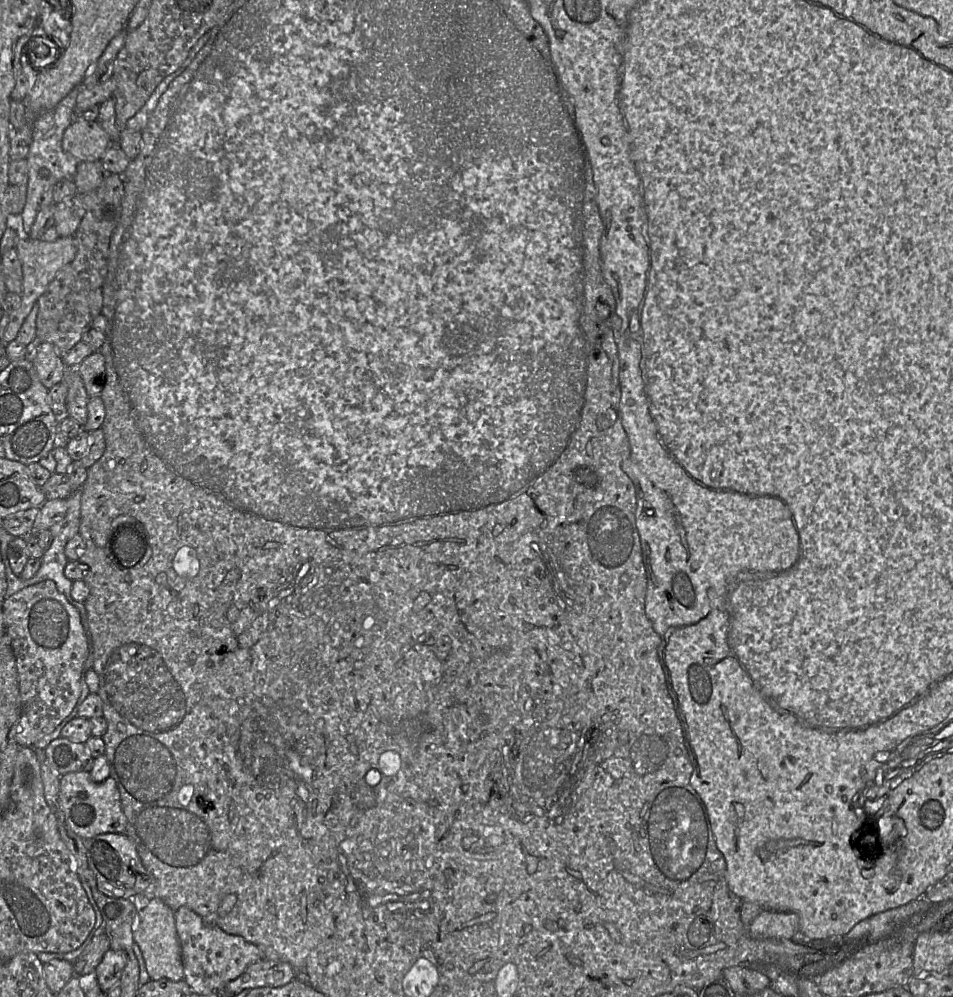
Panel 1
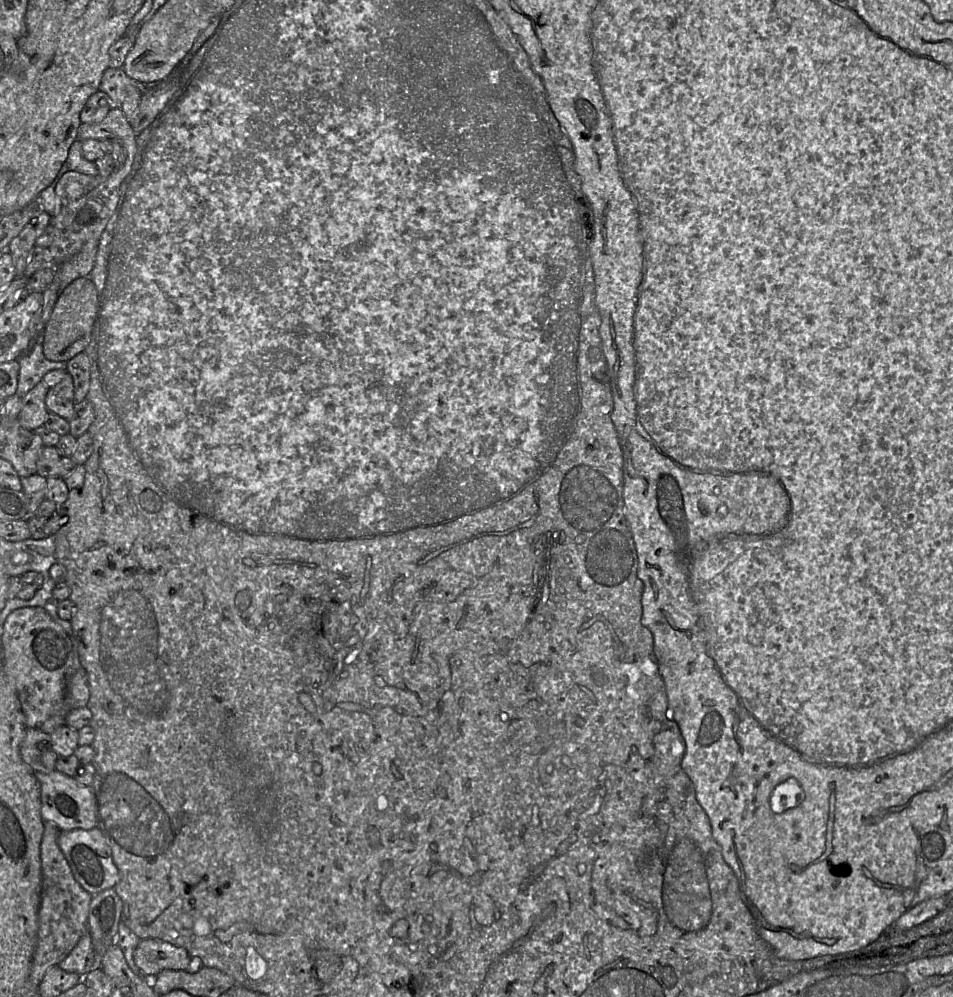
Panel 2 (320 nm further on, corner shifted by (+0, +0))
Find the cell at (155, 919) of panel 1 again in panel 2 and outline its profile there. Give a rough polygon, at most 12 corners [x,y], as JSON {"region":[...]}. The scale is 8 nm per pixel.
{"region":[[140,940],[133,959],[147,980],[165,970],[187,971],[184,948]]}

